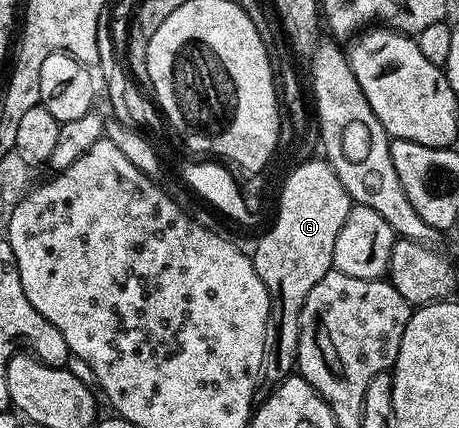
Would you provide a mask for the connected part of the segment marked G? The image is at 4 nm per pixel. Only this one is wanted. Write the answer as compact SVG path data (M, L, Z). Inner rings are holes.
M327 159L308 160L296 167L285 180L280 194L280 206L276 220L256 242L256 251L251 251L250 257L262 284L266 284L270 296L270 316L266 324L266 340L264 341L264 368L262 382L271 388L277 382L284 382L293 377L297 369L296 353L298 352L298 336L300 335L300 313L302 304L306 304L306 296L310 296L310 288L322 280L328 271L333 269L334 240L338 231L345 223L354 203L342 187L341 180L327 162Z

